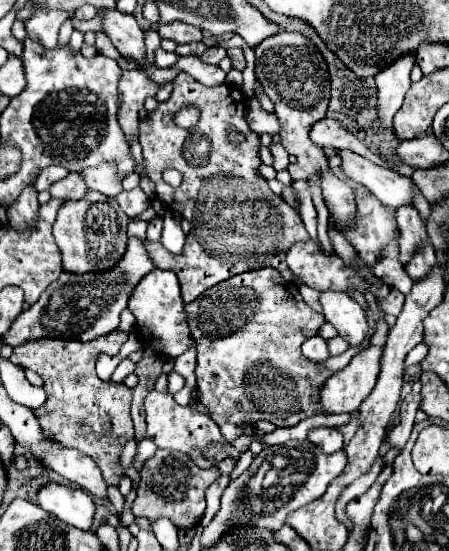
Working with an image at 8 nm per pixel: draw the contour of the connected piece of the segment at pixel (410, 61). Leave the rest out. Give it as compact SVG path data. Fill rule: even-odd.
M403 55L403 59L395 61L391 67L383 69L375 77L377 85L377 115L385 129L393 129L393 115L401 109L403 97L411 87L409 73L415 65L413 55Z

